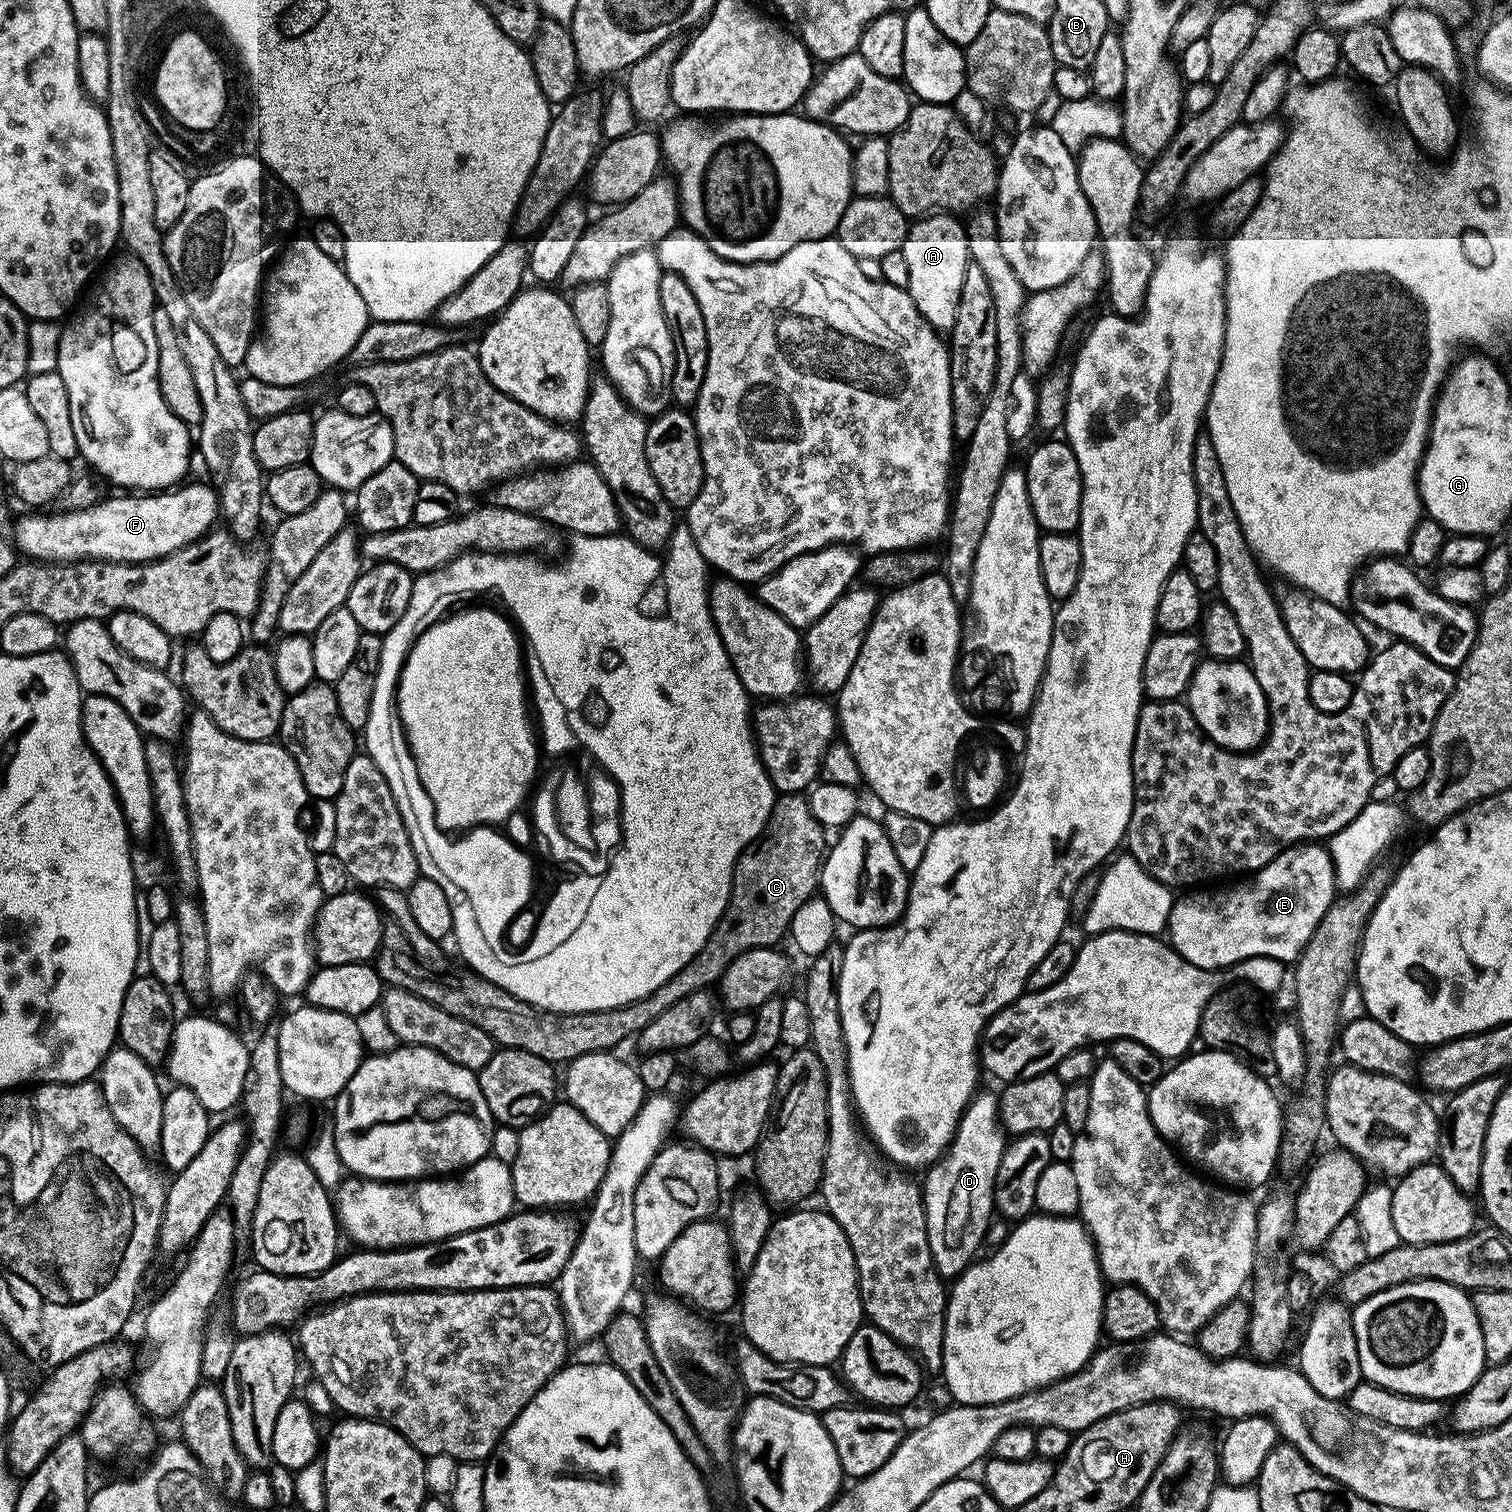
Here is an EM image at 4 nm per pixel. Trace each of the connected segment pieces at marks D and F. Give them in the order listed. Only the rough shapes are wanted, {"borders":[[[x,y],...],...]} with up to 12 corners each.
{"borders":[[[977,1091],[922,1180],[945,1278],[977,1259],[1006,1147],[1000,1097]],[[211,483],[15,521],[36,562],[146,564],[213,531]]]}

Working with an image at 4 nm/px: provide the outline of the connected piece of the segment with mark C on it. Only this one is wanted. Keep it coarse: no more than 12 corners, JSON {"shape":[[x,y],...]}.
{"shape":[[777,795],[702,950],[624,1008],[547,1012],[471,970],[443,976],[391,922],[388,988],[553,1066],[619,1049],[817,895],[826,828]]}

